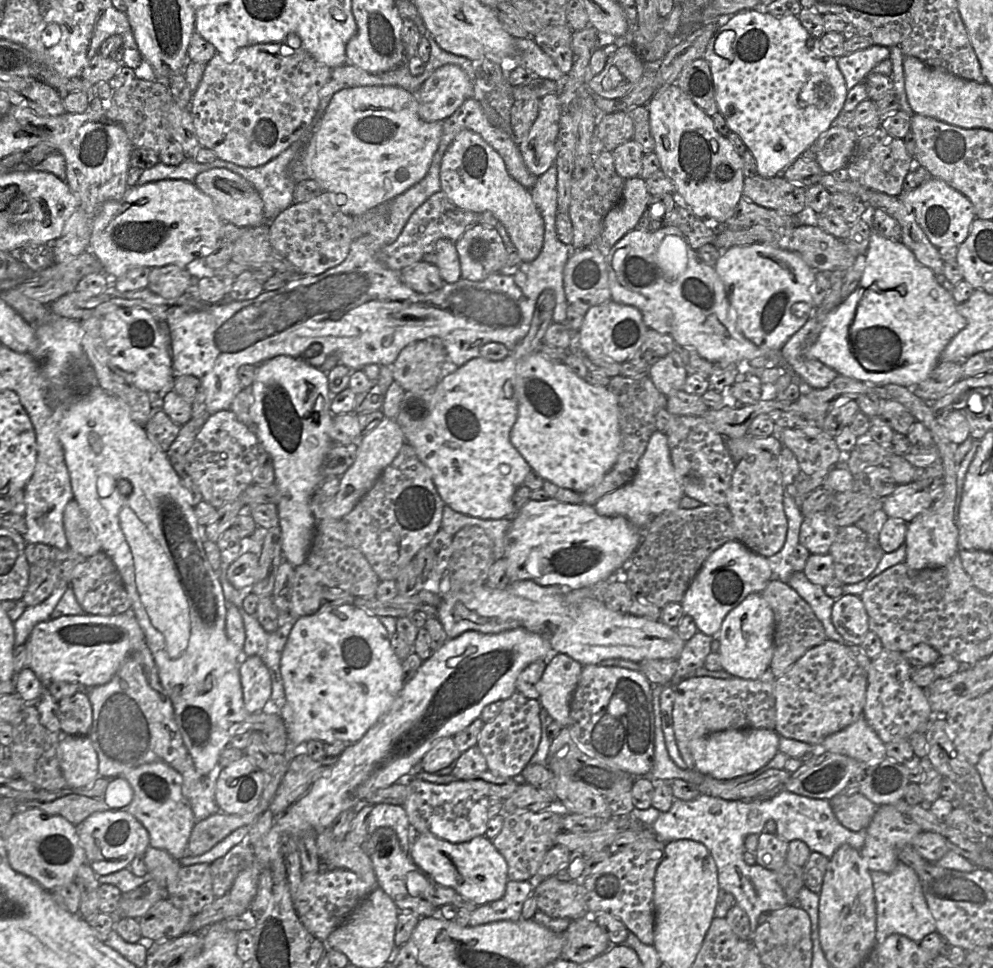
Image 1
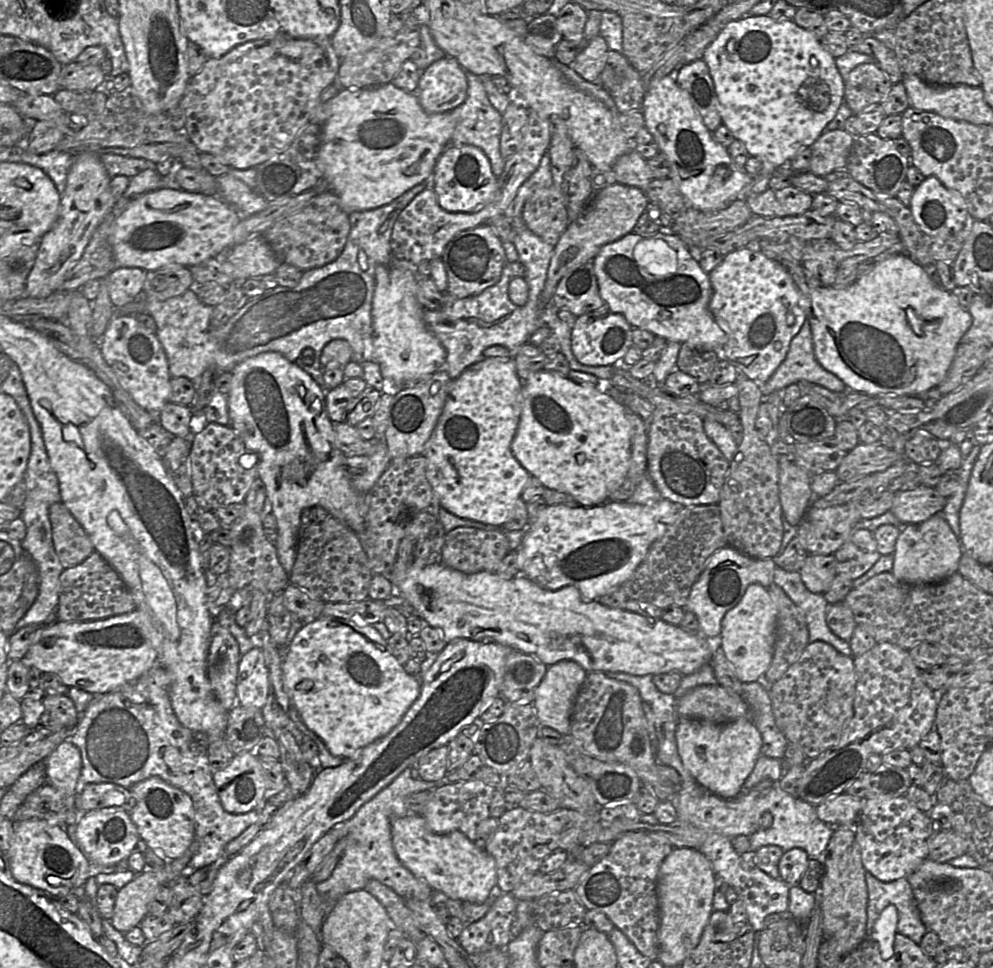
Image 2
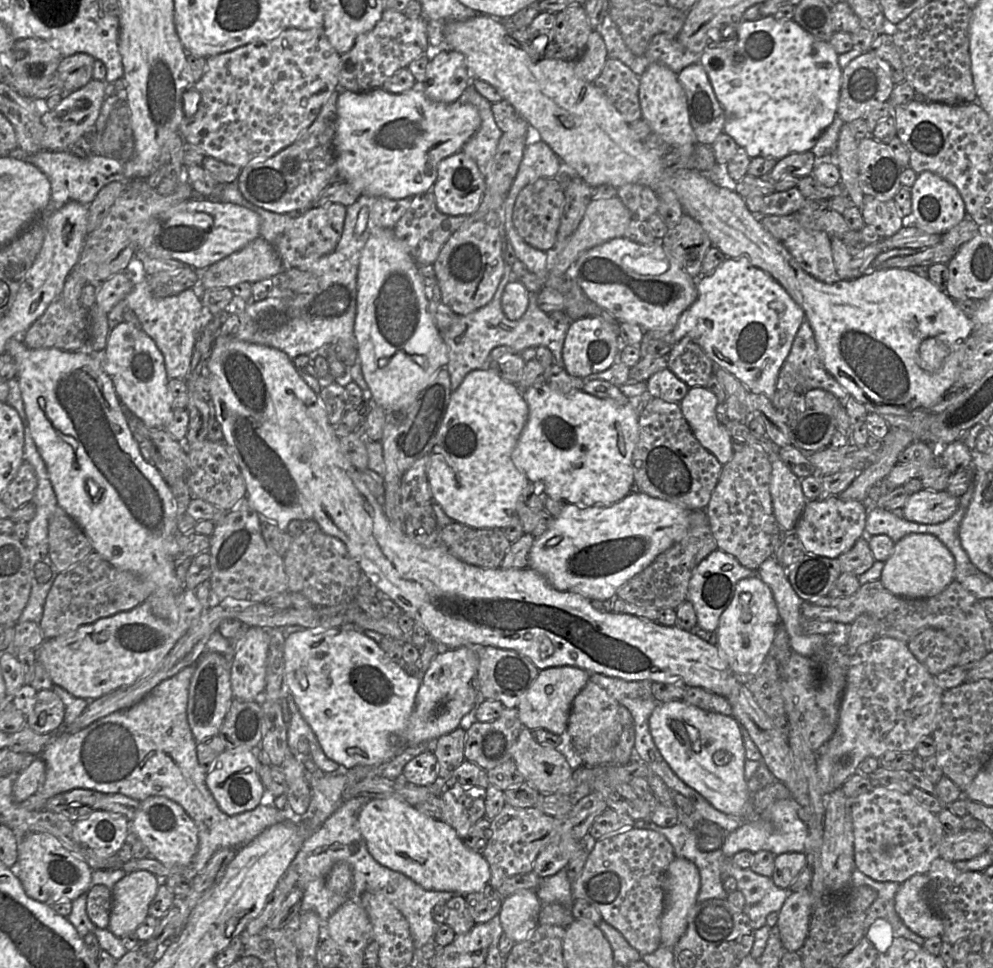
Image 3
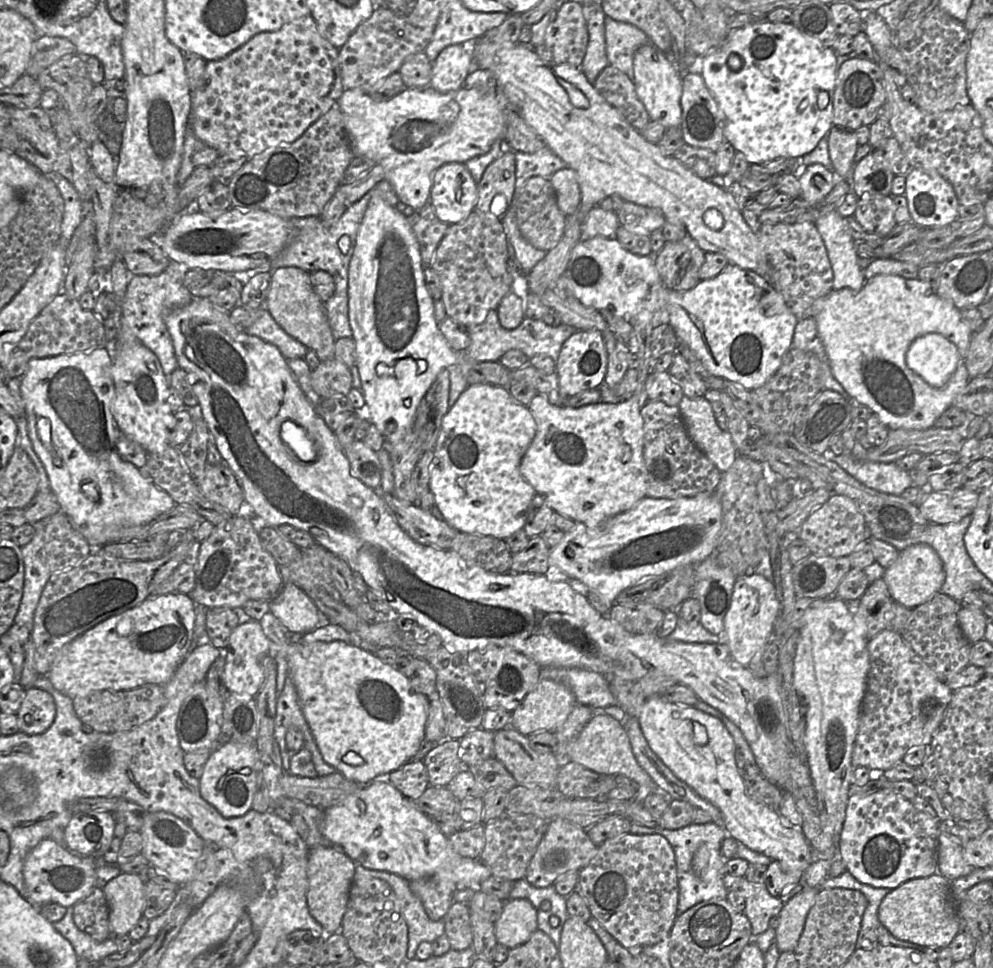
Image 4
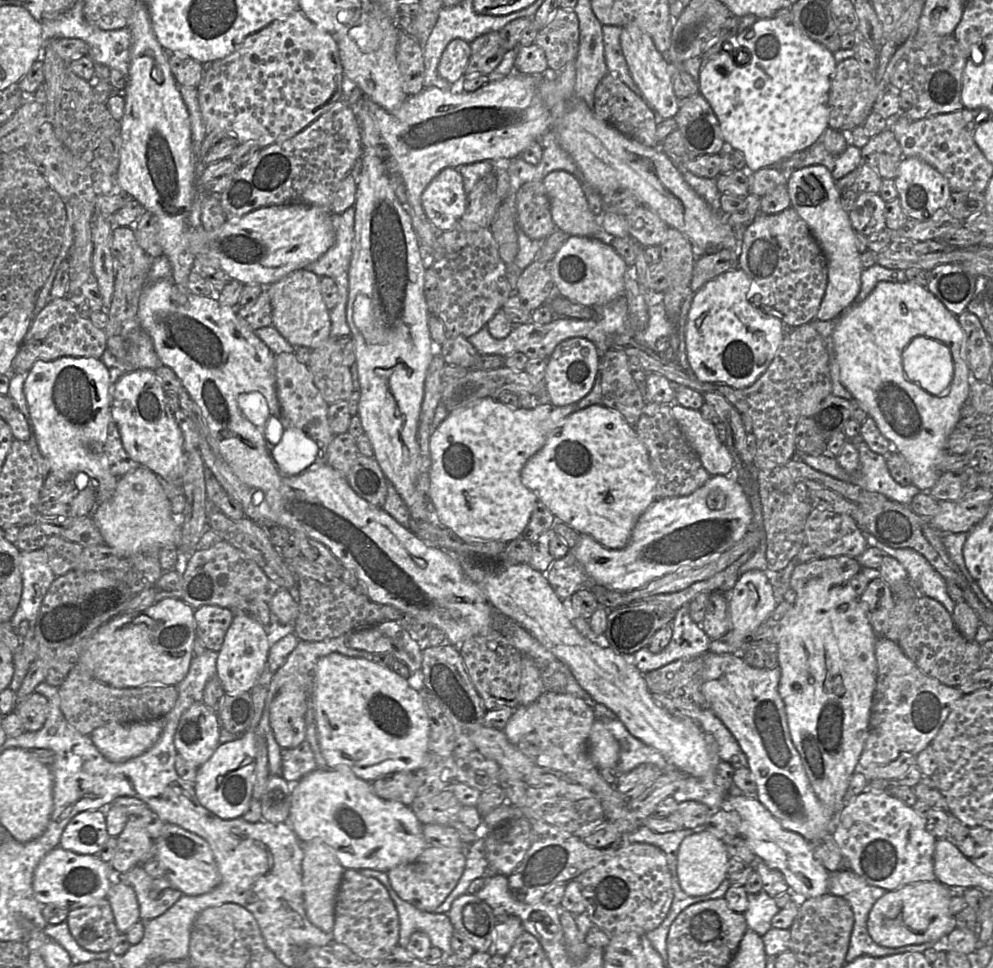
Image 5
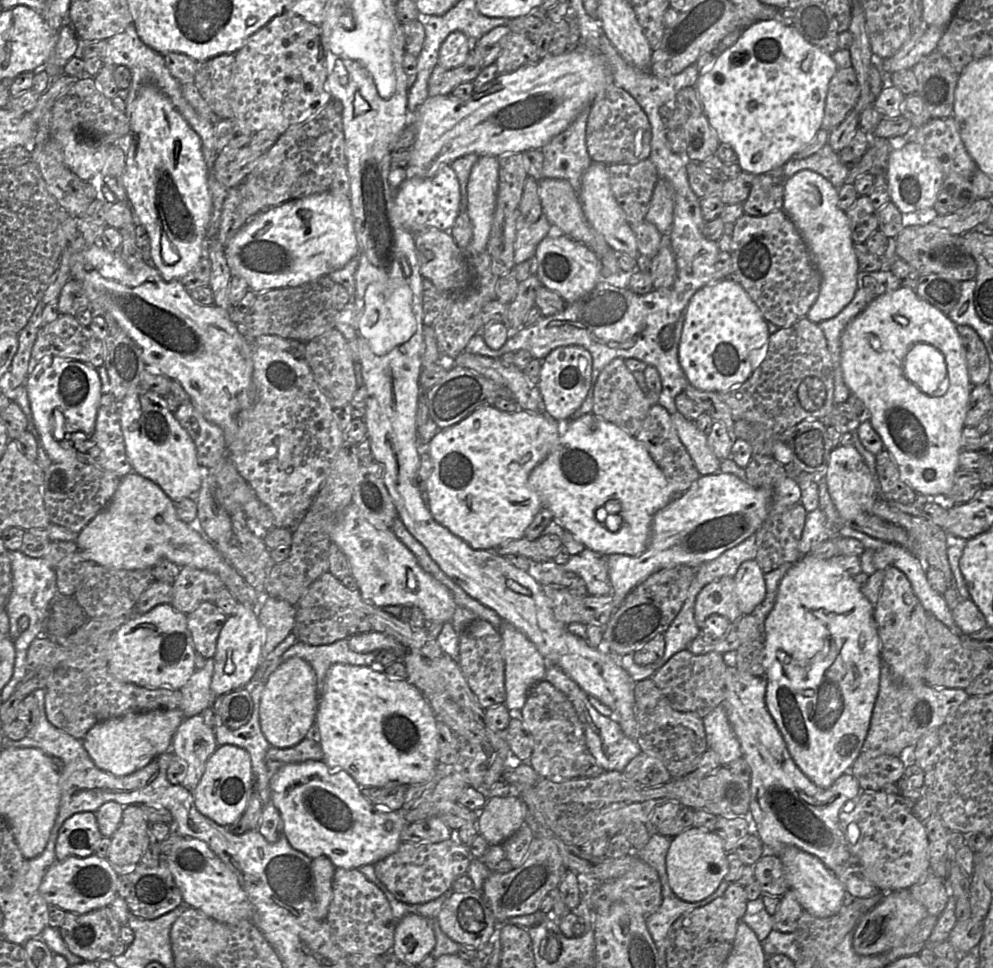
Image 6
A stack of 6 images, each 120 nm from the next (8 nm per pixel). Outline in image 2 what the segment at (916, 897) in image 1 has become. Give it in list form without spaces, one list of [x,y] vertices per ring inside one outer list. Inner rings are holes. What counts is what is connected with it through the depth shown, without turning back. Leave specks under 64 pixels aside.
[[[866,871],[865,882],[868,892],[866,936],[872,934],[882,911],[892,905],[897,910],[896,932],[919,945],[928,929],[921,920],[908,880],[882,882]]]

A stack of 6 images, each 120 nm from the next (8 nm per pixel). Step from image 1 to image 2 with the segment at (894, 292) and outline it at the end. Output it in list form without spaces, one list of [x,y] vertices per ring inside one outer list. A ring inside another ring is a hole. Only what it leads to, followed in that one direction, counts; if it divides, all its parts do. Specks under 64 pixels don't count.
[[[888,254],[888,256],[883,257],[883,259],[880,260],[869,273],[859,277],[854,283],[846,287],[821,286],[818,281],[809,275],[800,262],[790,262],[787,260],[780,260],[777,262],[787,270],[801,294],[809,299],[807,318],[810,321],[812,331],[814,354],[819,364],[824,369],[841,379],[851,390],[869,396],[912,395],[928,391],[932,388],[937,388],[946,377],[954,360],[957,348],[960,345],[961,338],[968,331],[973,322],[972,315],[968,309],[963,308],[958,303],[957,298],[952,291],[948,291],[942,286],[935,284],[925,272],[924,267],[911,259],[908,254]]]

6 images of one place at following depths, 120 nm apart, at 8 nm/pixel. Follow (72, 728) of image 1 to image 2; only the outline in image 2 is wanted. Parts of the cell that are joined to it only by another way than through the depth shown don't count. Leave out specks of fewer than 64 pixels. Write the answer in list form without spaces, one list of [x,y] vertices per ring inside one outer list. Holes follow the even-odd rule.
[[[45,695],[44,711],[39,720],[39,728],[61,731],[76,727],[80,714],[67,695]]]

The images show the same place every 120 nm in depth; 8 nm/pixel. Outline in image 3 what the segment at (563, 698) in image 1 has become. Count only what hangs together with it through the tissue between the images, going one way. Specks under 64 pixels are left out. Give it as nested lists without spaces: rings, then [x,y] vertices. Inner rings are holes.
[[[570,666],[539,671],[538,676],[516,708],[522,725],[532,731],[545,729],[555,735],[565,737],[573,700],[589,682],[589,676],[588,672]]]

